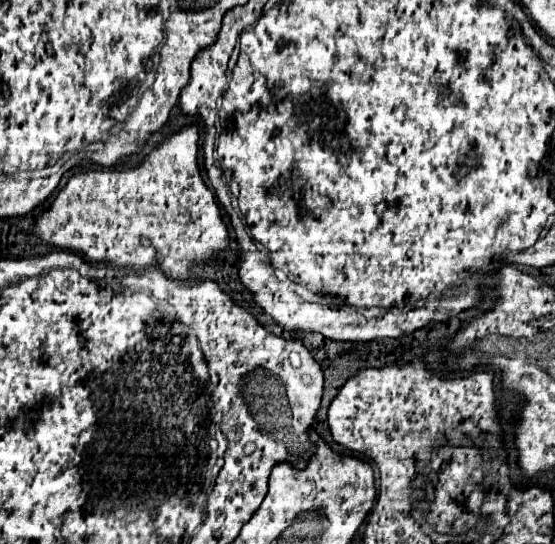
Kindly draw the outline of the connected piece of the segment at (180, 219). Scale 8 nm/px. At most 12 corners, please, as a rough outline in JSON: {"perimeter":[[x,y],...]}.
{"perimeter":[[198,127],[78,173],[34,237],[188,279],[228,247]]}

